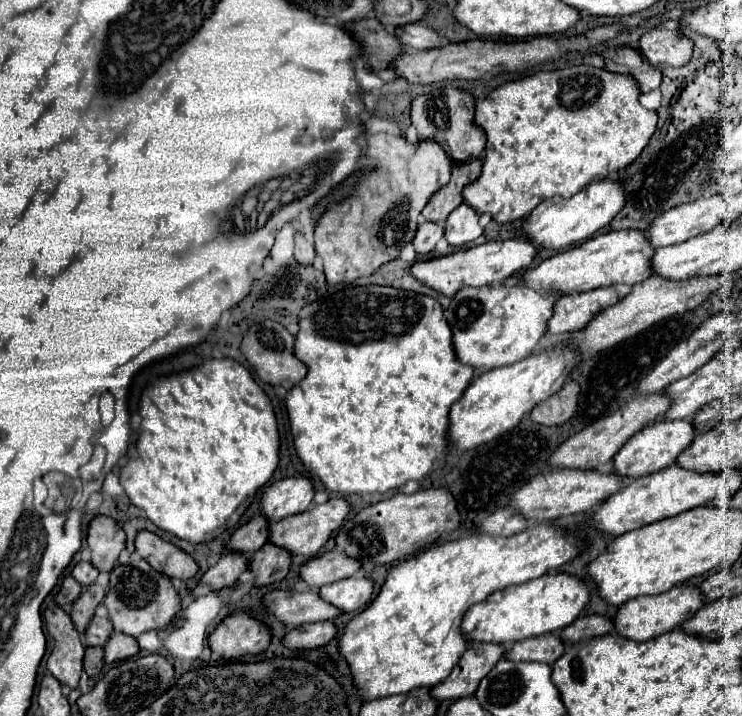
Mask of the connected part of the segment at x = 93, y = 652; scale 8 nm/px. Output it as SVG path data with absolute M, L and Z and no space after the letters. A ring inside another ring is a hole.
M87 647L85 649L85 673L93 675L103 667L103 647Z

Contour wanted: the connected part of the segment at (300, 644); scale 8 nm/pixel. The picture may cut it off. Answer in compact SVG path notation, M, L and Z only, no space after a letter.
M323 621L301 625L287 631L283 643L289 649L315 649L327 645L335 637L337 637L337 625L333 621Z

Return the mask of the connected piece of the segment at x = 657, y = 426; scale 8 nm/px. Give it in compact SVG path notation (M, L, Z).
M657 421L647 429L641 429L639 433L635 433L627 445L621 447L621 451L613 457L615 463L615 473L629 477L629 479L637 479L641 475L651 475L655 471L661 471L669 465L675 463L675 459L679 457L681 449L687 449L691 445L695 437L695 427L689 421Z

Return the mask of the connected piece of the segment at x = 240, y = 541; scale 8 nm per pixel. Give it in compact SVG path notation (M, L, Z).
M257 515L255 519L251 519L251 523L241 527L231 537L229 549L251 555L251 553L255 553L255 549L261 549L263 543L267 543L267 541L269 541L269 521L263 515Z

